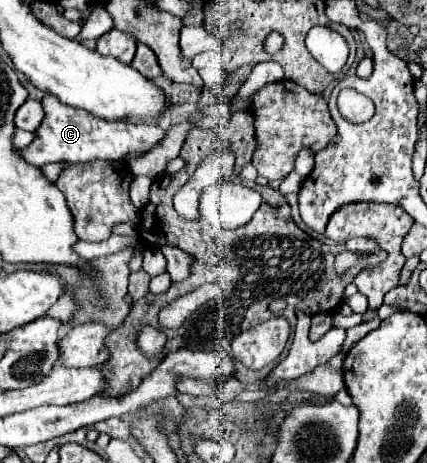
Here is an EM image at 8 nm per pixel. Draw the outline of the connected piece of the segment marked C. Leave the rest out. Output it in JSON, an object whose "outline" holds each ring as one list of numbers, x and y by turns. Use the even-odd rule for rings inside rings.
{"outline":[[46,94,40,102,46,112,46,118,36,130,36,138,32,140,32,144,20,150,22,158,34,166,44,166,50,162,92,162,92,160,124,162,130,154,150,152,166,136,166,130,162,130,156,124,108,122,102,118,94,118,90,112,62,104,52,94]]}

